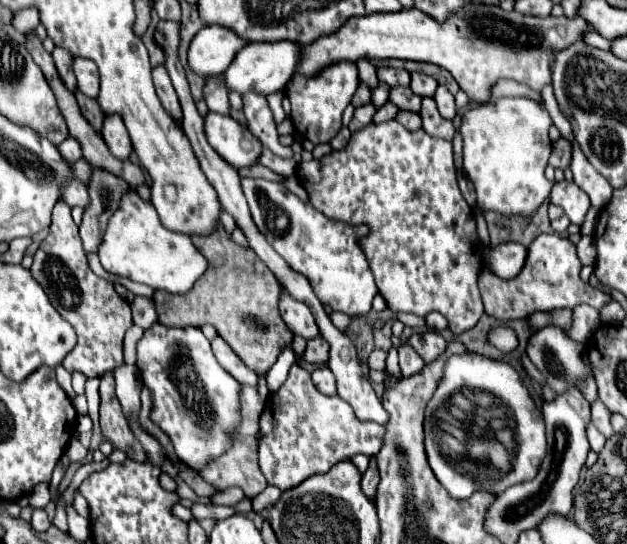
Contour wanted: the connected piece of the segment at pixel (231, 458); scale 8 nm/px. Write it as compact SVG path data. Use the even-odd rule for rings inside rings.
M242 385L242 389L240 389L240 417L242 419L234 431L234 443L218 459L212 459L204 469L198 471L206 483L210 483L216 489L240 487L246 493L246 497L254 497L266 489L268 483L258 467L258 455L256 455L258 453L256 433L258 433L258 419L260 419L262 411L264 411L264 399L260 397L258 389L252 385Z

